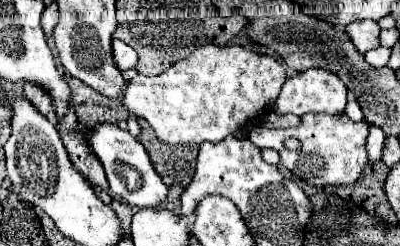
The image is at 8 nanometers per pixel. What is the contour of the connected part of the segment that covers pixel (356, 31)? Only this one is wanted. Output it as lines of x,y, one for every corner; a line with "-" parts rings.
364,19
364,21
354,21
346,27
346,35
350,37
350,41
356,45
356,49
360,53
366,53
370,49
380,47
380,27
376,21
372,19

